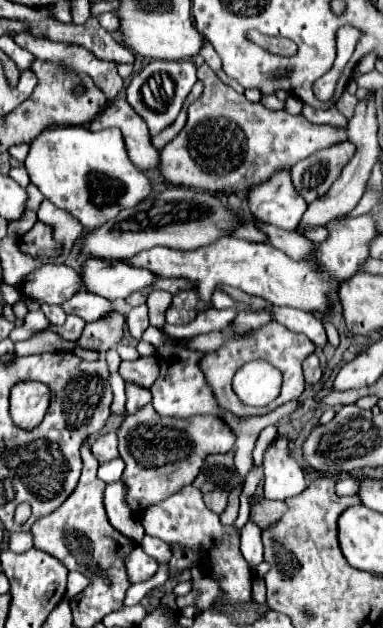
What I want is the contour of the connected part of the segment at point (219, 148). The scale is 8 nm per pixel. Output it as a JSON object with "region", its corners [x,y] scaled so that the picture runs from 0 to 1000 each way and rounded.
{"region":[[[540,102],[514,108],[514,124],[535,134],[535,143],[525,156],[493,169],[493,185],[478,210],[420,239],[415,274],[426,287],[452,296],[520,299],[546,306],[640,306],[661,293],[681,293],[681,287],[697,287],[728,268],[765,264],[775,261],[775,255],[791,255],[796,248],[812,248],[828,239],[911,223],[901,204],[859,197],[812,197],[791,185],[760,185],[755,178],[713,178],[681,162],[650,162],[634,150],[619,150],[603,137],[582,134]]]}

